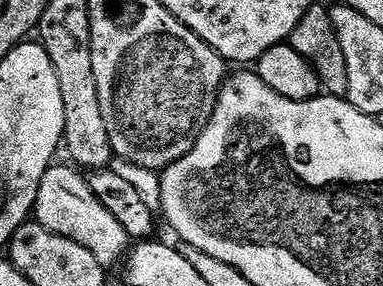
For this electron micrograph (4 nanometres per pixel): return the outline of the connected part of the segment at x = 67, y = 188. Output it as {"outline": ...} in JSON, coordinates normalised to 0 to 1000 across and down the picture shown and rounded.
{"outline":[[[133,577],[104,640],[86,738],[97,783],[167,836],[209,850],[209,864],[230,864],[230,878],[251,892],[269,934],[290,934],[308,909],[311,923],[334,885],[334,832],[324,794],[313,794],[313,780],[303,780],[303,752],[292,752],[292,738],[282,738],[282,724],[272,724],[272,710],[251,696],[232,629],[201,587],[172,577]]]}

